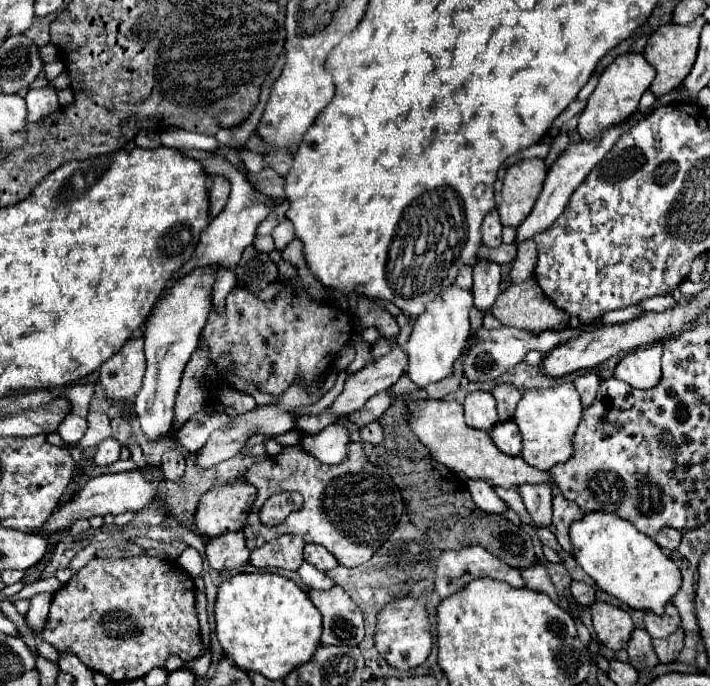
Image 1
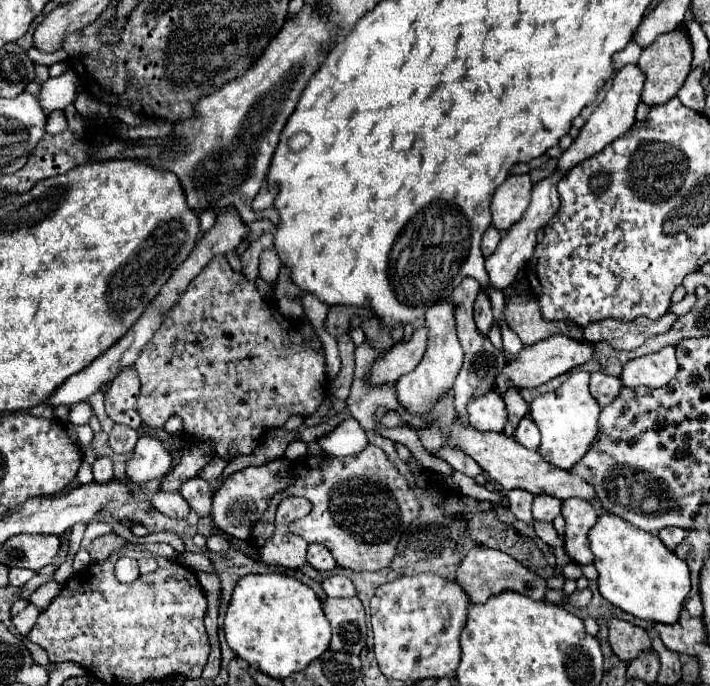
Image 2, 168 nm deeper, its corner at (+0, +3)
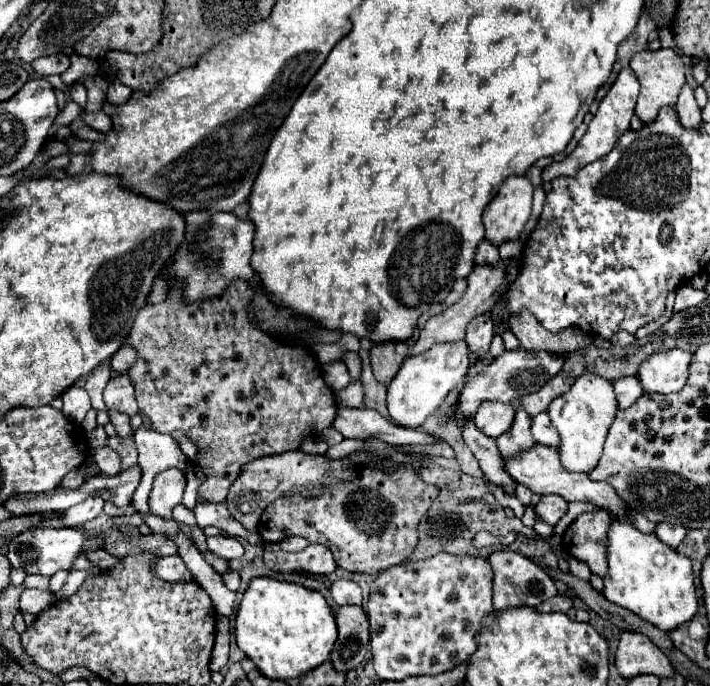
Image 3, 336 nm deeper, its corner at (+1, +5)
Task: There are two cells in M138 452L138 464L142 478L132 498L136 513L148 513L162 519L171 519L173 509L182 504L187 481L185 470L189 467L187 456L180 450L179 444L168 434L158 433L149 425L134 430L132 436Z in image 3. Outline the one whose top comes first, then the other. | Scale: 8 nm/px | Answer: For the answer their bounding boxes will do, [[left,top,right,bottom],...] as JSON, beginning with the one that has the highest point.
[[132,424,190,514],[148,468,186,519]]

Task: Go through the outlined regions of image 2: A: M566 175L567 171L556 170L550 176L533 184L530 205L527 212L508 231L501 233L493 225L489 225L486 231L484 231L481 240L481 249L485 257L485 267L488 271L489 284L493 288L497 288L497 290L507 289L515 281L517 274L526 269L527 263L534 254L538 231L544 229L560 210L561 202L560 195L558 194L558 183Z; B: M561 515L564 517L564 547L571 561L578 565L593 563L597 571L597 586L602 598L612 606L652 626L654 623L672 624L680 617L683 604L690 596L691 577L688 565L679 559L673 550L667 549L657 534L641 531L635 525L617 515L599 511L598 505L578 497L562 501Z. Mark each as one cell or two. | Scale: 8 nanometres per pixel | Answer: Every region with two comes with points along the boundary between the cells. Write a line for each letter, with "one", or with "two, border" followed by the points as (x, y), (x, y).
A: two, border (502, 233), (495, 250), (485, 258)
B: two, border (600, 511), (586, 535), (588, 548), (593, 556), (593, 562)

